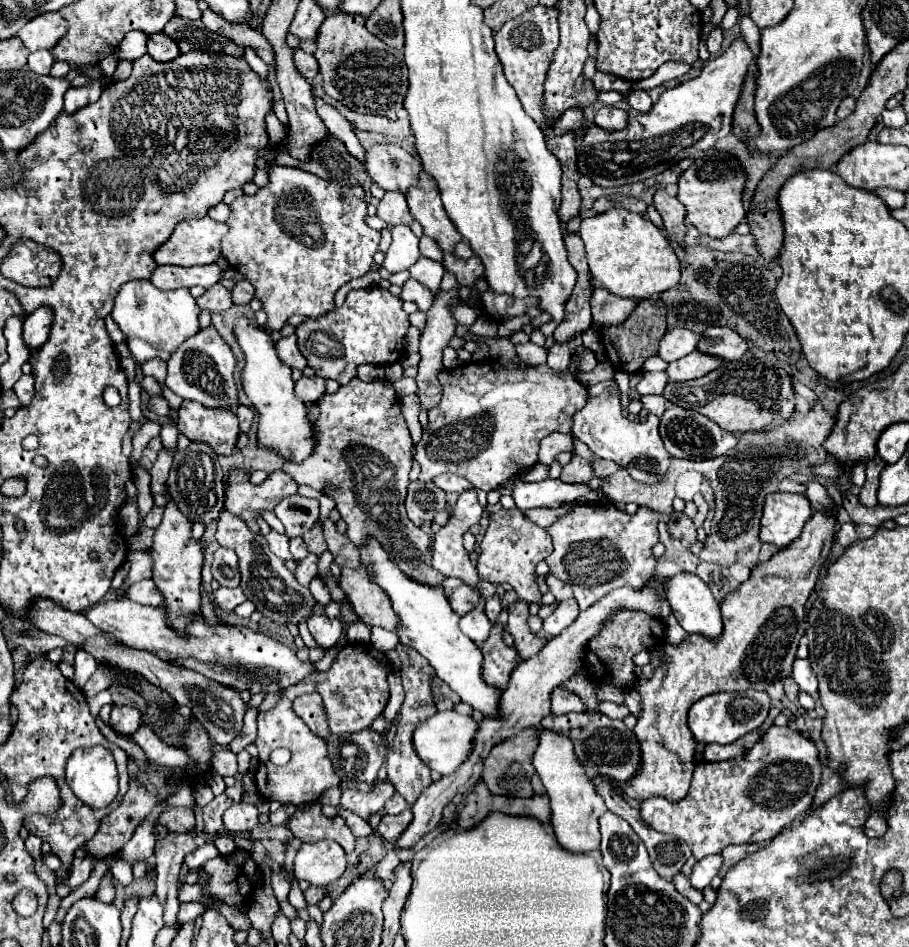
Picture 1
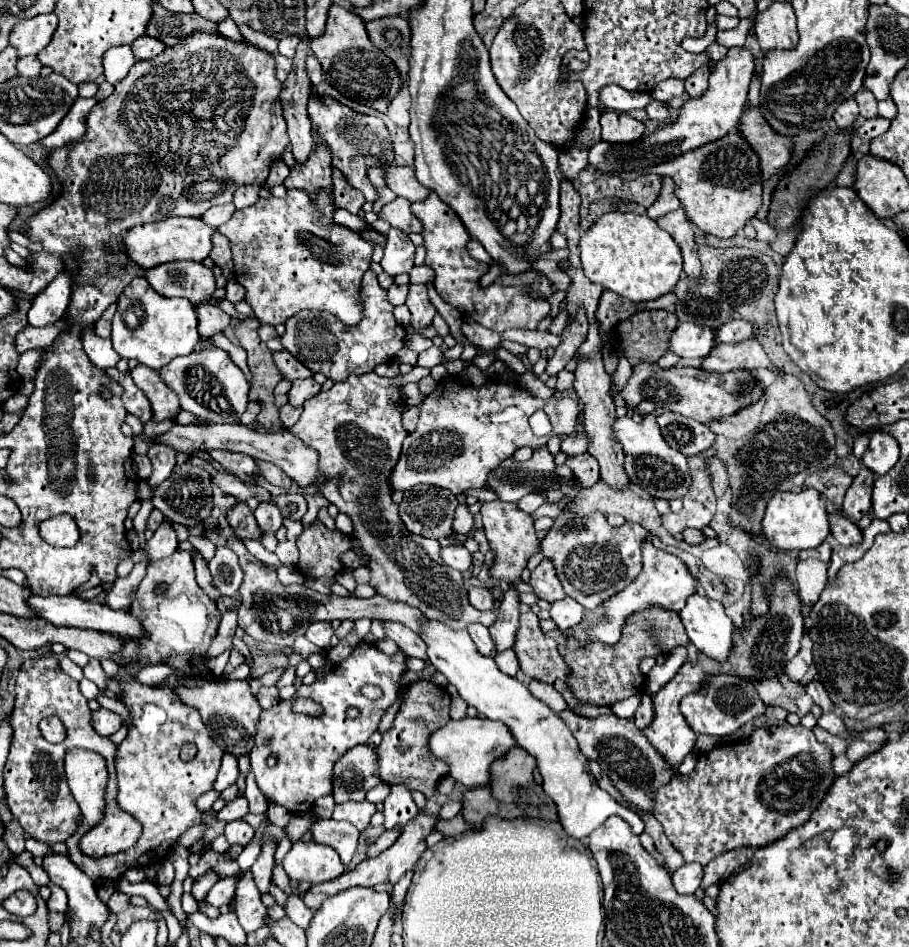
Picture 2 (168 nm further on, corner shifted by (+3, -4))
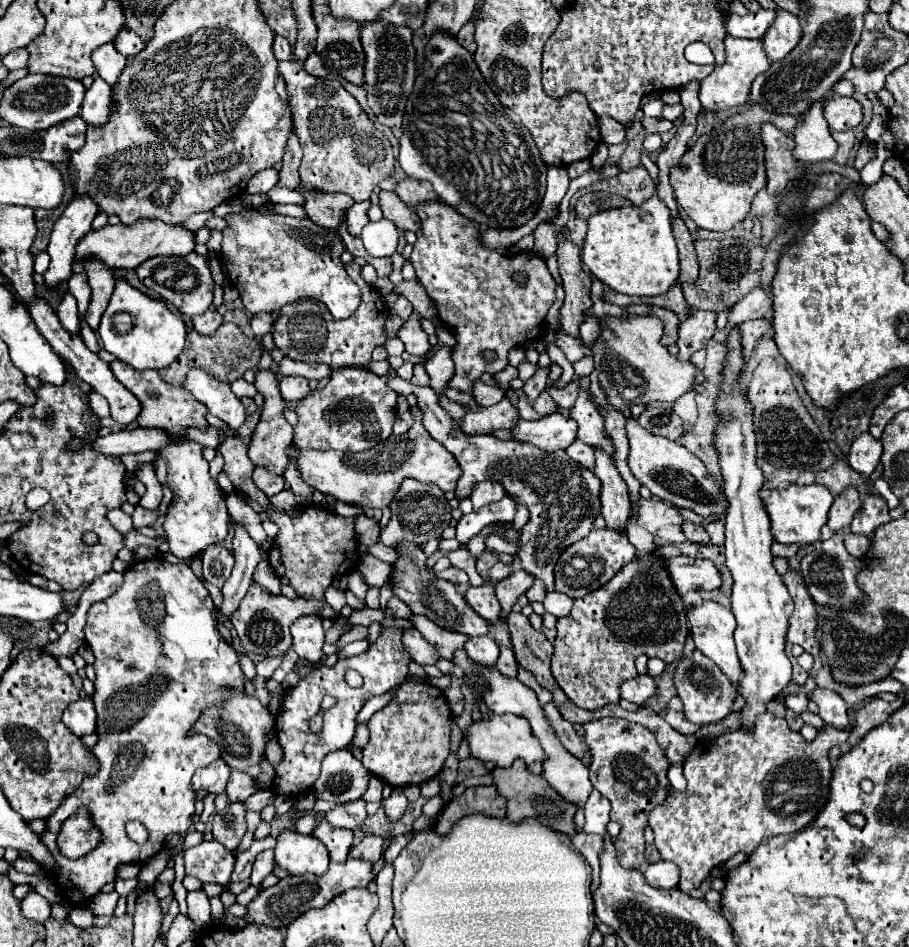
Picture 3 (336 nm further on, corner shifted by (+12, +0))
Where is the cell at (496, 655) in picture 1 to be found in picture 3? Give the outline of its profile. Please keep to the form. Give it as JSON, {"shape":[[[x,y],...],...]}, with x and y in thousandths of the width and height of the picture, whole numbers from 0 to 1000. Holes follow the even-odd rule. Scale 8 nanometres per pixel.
{"shape":[[[572,602],[572,604],[565,604],[546,617],[546,631],[552,640],[552,644],[550,644],[552,657],[557,657],[557,650],[563,646],[563,640],[568,638],[570,629],[574,629],[585,619],[585,615],[587,615],[587,608]]]}

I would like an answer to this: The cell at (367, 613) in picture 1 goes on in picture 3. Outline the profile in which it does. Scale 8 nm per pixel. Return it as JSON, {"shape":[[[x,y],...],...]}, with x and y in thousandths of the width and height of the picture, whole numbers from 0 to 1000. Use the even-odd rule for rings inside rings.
{"shape":[[[447,663],[444,665],[444,672],[442,672],[442,680],[444,680],[444,686],[453,693],[455,699],[460,701],[480,701],[480,697],[484,695],[480,684],[475,680],[471,680],[464,669],[455,663]]]}

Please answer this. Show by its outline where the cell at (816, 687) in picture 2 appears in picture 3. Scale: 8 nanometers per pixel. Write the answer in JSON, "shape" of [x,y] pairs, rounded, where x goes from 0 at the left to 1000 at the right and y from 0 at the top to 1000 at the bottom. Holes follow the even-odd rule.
{"shape":[[[898,727],[898,729],[893,729],[889,733],[889,737],[900,743],[900,748],[902,748],[900,754],[902,754],[902,758],[909,765],[915,765],[920,769],[931,769],[935,765],[933,746],[931,746],[931,741],[917,729]]]}

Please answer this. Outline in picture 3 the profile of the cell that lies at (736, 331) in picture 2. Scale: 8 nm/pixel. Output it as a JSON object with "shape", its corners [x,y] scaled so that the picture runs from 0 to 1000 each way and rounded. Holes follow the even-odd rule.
{"shape":[[[832,304],[829,308],[825,308],[821,315],[816,315],[814,319],[810,319],[803,325],[801,344],[812,344],[812,342],[823,340],[823,338],[834,338],[847,325],[849,325],[849,317],[845,315],[845,310],[838,304]]]}

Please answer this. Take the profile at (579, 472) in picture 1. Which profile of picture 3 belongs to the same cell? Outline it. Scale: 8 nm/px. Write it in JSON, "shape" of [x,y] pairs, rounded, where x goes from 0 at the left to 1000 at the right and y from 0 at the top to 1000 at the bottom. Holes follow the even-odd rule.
{"shape":[[[634,465],[631,469],[627,469],[627,471],[623,473],[623,479],[625,479],[629,486],[634,486],[636,490],[642,490],[642,494],[647,494],[647,496],[653,494],[653,473],[651,473],[651,471]]]}

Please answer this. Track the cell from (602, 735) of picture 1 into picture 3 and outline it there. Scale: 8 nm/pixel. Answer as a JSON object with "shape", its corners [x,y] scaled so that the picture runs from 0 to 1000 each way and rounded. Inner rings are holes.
{"shape":[[[660,758],[660,760],[651,760],[651,762],[642,765],[640,769],[642,769],[642,781],[653,798],[653,803],[649,807],[649,824],[651,824],[653,832],[671,845],[671,849],[673,849],[671,862],[675,868],[680,868],[684,872],[684,879],[678,885],[682,912],[686,917],[706,917],[706,912],[708,912],[708,872],[713,870],[715,855],[719,851],[728,849],[733,843],[733,832],[737,828],[733,822],[733,815],[737,811],[737,805],[735,805],[730,792],[724,788],[719,775],[704,765],[695,765],[684,758]]]}

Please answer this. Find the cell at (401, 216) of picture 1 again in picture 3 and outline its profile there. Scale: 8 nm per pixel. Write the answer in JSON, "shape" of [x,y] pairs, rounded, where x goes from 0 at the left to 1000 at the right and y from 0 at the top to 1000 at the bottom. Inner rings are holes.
{"shape":[[[418,203],[418,220],[422,224],[422,230],[431,232],[440,243],[458,245],[462,241],[460,226],[447,218],[436,203]]]}

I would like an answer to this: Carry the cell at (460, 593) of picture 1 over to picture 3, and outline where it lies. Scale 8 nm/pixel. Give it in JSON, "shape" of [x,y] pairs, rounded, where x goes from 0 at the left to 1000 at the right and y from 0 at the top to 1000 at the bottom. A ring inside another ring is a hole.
{"shape":[[[532,615],[530,619],[517,619],[510,627],[513,636],[537,657],[548,657],[548,648],[550,648],[550,638],[546,634],[543,627],[543,619],[539,615]]]}

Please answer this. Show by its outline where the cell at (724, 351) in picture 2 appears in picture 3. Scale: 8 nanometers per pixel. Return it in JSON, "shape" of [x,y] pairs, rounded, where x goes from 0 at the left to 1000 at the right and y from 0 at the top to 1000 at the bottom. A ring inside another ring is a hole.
{"shape":[[[825,338],[825,340],[818,340],[812,344],[812,351],[814,351],[814,363],[816,363],[816,378],[823,380],[827,370],[829,370],[829,363],[832,359],[845,348],[845,340],[843,338]]]}

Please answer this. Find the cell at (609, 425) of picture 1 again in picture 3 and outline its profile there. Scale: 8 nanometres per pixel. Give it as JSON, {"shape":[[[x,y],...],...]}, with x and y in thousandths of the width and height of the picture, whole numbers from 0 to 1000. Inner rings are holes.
{"shape":[[[693,444],[689,448],[691,465],[693,465],[693,479],[691,479],[691,492],[700,507],[711,513],[719,524],[744,532],[748,536],[763,539],[770,545],[783,545],[783,543],[794,543],[799,539],[796,528],[790,524],[790,509],[777,498],[774,490],[757,477],[750,469],[728,463],[728,460],[717,460],[717,456],[708,456],[700,444]]]}

